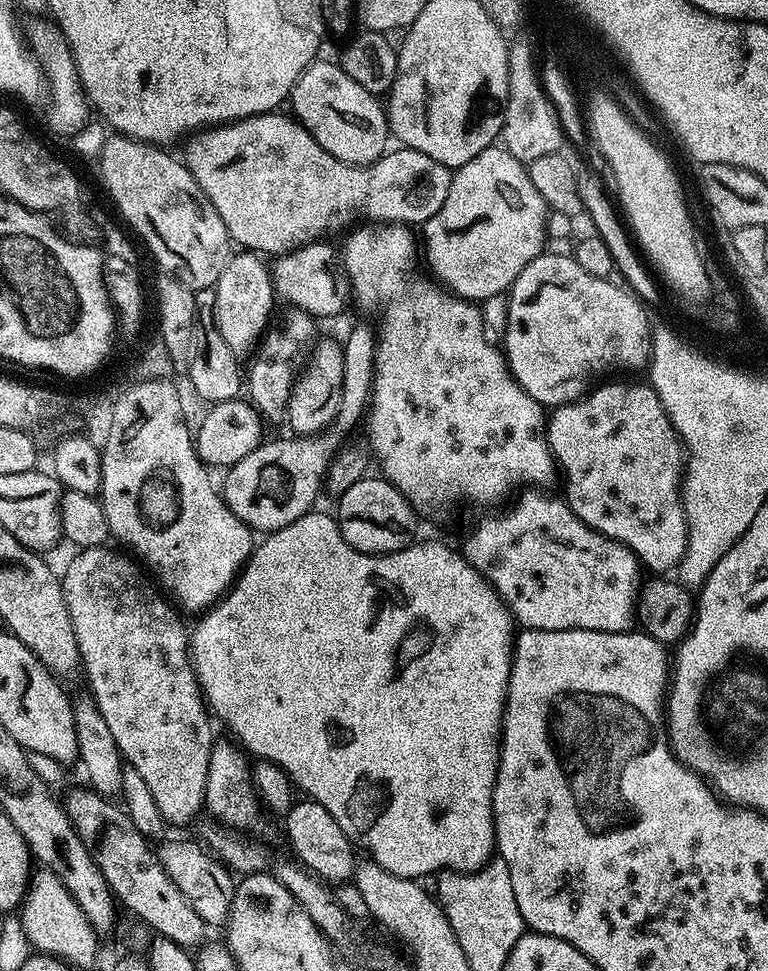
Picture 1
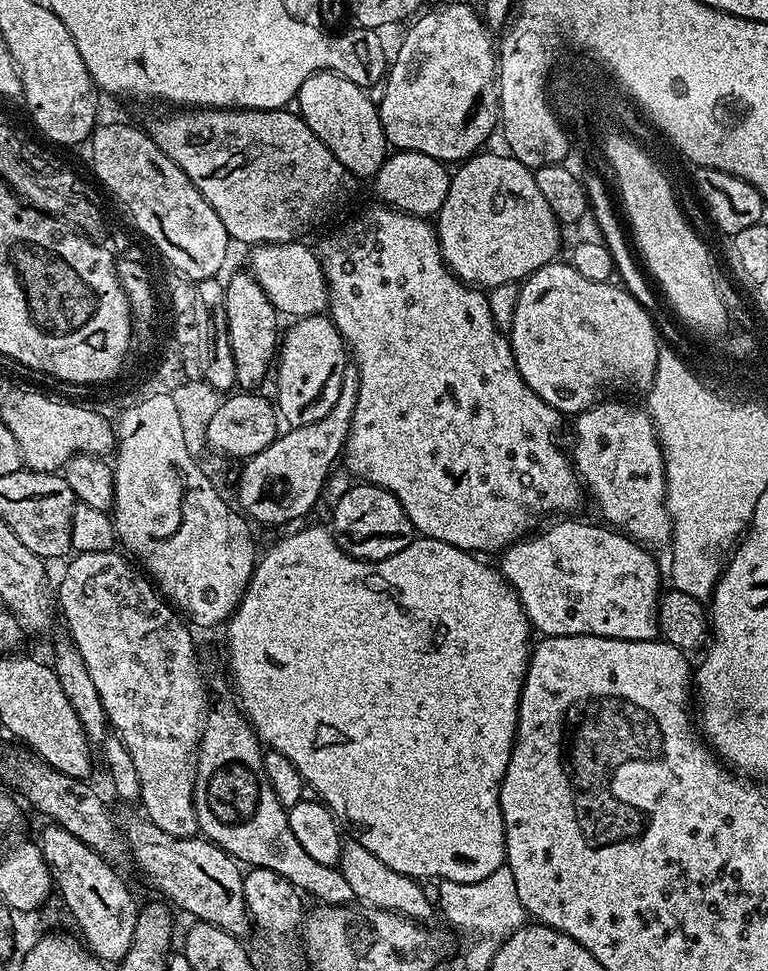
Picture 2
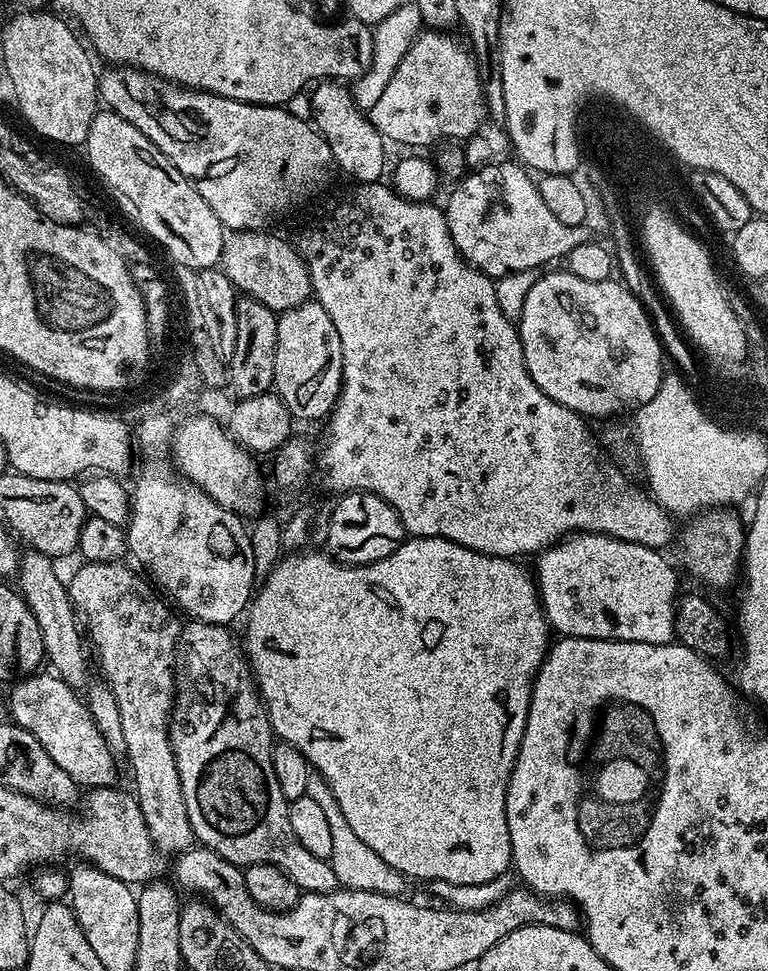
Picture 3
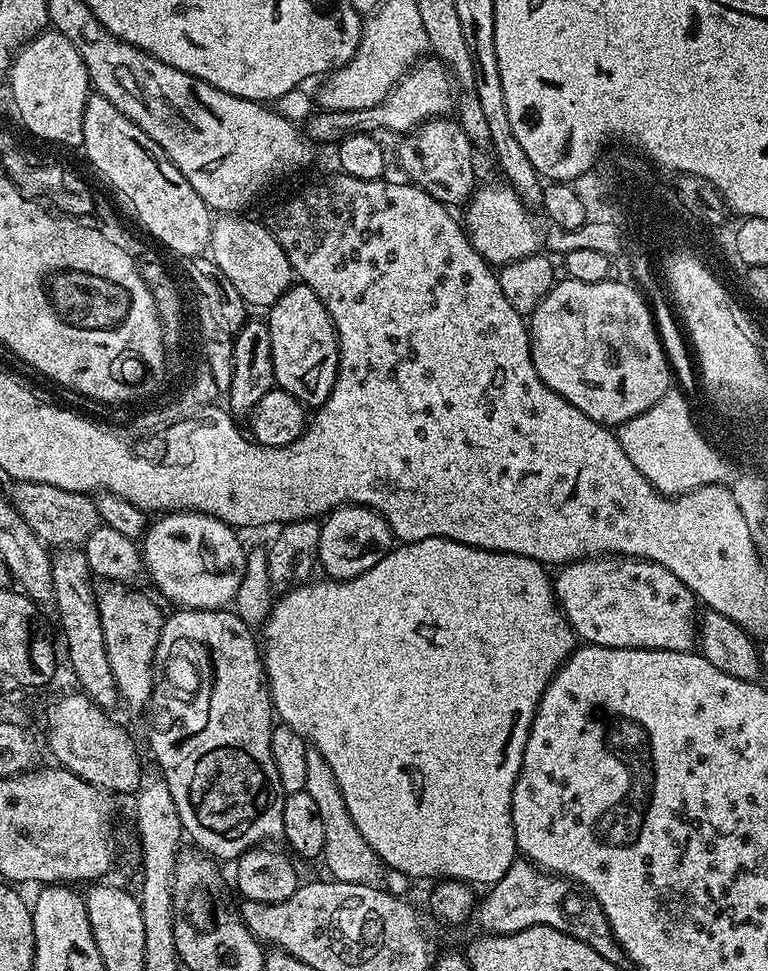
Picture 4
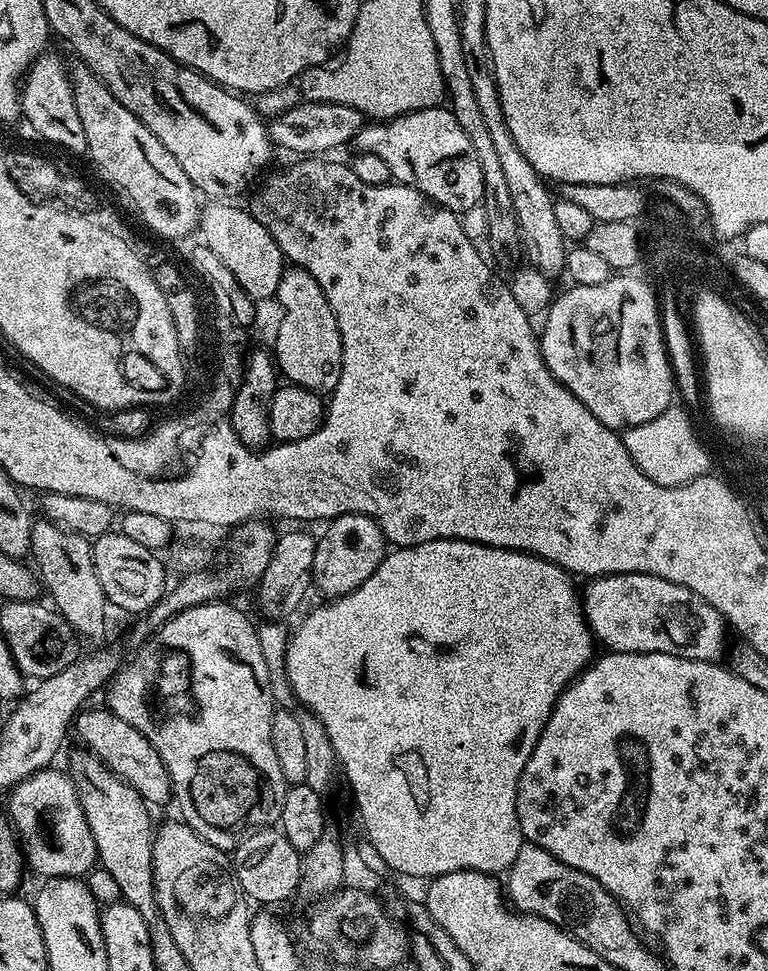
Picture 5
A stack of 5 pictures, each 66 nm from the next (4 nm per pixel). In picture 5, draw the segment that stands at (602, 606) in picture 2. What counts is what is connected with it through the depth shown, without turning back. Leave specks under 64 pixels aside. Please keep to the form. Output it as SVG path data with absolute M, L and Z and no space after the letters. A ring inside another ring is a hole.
M610 574L597 576L585 584L588 585L582 588L584 616L593 637L605 649L614 652L661 652L713 662L725 655L724 639L729 629L724 616L718 614L714 606L698 598L698 594L686 590L686 586L678 586L654 574Z

